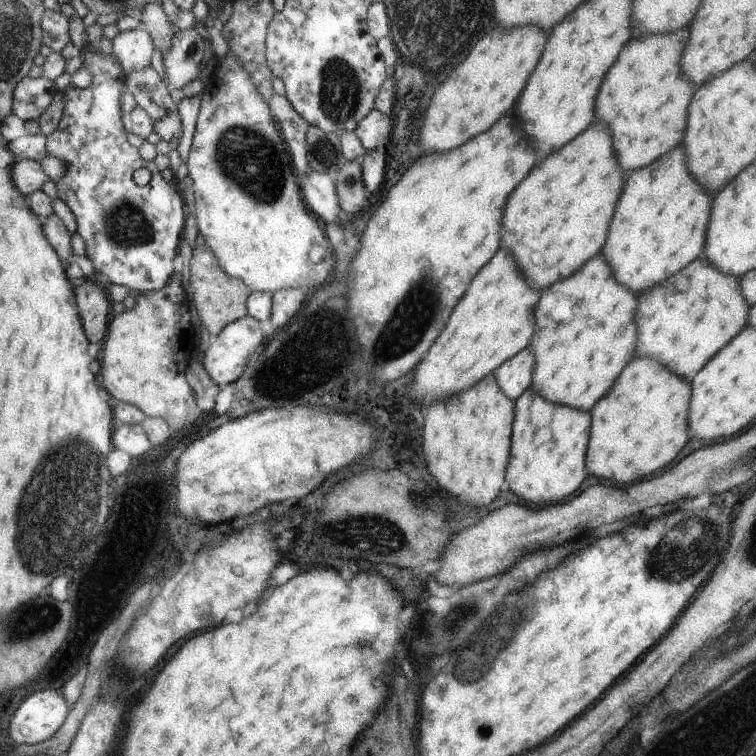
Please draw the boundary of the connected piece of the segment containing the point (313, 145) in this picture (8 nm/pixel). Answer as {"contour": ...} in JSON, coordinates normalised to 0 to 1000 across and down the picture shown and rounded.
{"contour":[[[409,165],[405,184],[406,208],[413,225],[440,234],[458,217],[448,179],[448,176],[433,176],[419,167]]]}

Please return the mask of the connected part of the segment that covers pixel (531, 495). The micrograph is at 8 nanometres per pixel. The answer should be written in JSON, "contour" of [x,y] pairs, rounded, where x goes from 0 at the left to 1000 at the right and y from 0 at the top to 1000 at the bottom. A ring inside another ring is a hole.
{"contour":[[[704,511],[683,528],[681,571],[677,578],[675,648],[690,661],[717,669],[757,656],[775,627],[775,595],[780,579],[780,545],[724,530]]]}

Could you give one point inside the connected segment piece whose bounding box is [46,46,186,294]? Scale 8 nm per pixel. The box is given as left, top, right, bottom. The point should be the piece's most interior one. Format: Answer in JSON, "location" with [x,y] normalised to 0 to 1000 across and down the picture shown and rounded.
{"location":[173,308]}

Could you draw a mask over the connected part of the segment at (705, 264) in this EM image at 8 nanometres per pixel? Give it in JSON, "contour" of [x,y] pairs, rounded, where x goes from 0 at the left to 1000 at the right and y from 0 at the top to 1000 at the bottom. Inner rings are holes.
{"contour":[[[931,339],[919,344],[915,352],[898,357],[899,362],[890,362],[873,376],[856,381],[849,389],[844,388],[847,410],[840,415],[845,440],[840,472],[868,472],[877,483],[907,503],[925,493],[956,458],[987,434],[993,413],[989,394],[981,388],[979,365],[956,361]]]}

